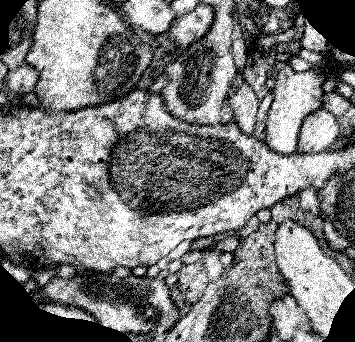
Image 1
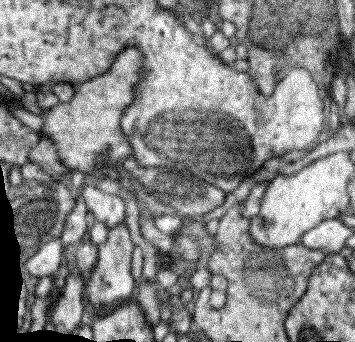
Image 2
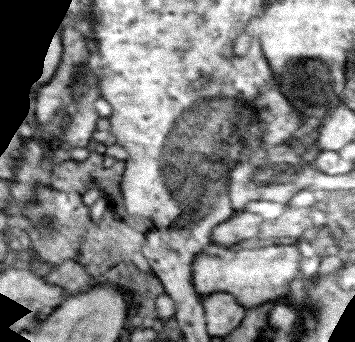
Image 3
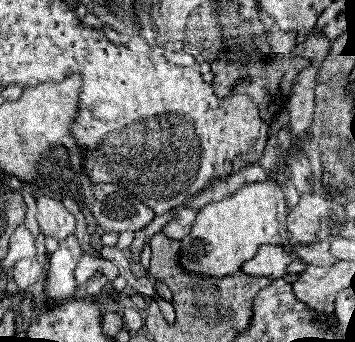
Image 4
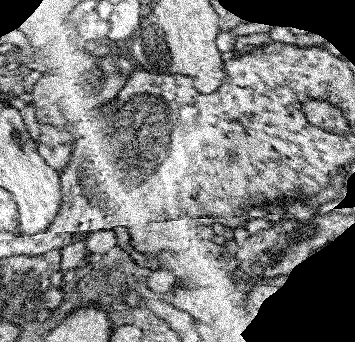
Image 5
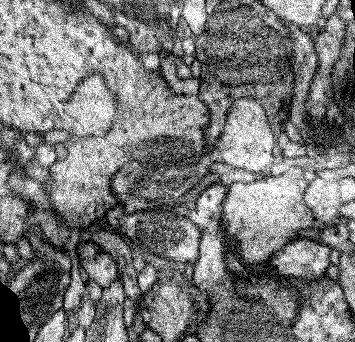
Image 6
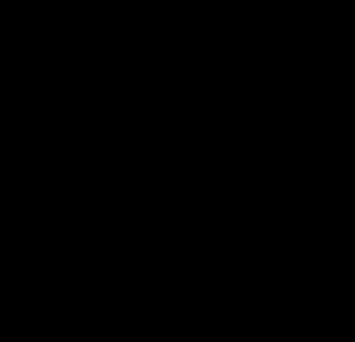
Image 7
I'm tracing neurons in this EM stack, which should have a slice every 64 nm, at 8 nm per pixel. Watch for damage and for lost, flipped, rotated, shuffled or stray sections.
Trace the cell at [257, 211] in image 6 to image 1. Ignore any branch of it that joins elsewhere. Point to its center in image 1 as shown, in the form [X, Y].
[298, 94]

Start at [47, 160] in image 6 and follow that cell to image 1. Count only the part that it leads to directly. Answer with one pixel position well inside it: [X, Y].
[23, 79]

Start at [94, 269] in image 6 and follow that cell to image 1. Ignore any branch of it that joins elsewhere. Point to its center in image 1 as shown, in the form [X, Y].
[145, 10]

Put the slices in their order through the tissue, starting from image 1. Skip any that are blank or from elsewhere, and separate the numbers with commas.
1, 3, 5, 4, 2, 6

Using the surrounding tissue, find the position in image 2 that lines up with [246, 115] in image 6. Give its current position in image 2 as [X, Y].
[296, 86]

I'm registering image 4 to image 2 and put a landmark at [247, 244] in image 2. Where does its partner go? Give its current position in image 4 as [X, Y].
[185, 264]

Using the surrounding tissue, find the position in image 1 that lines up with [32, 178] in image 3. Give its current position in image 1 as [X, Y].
[182, 333]

